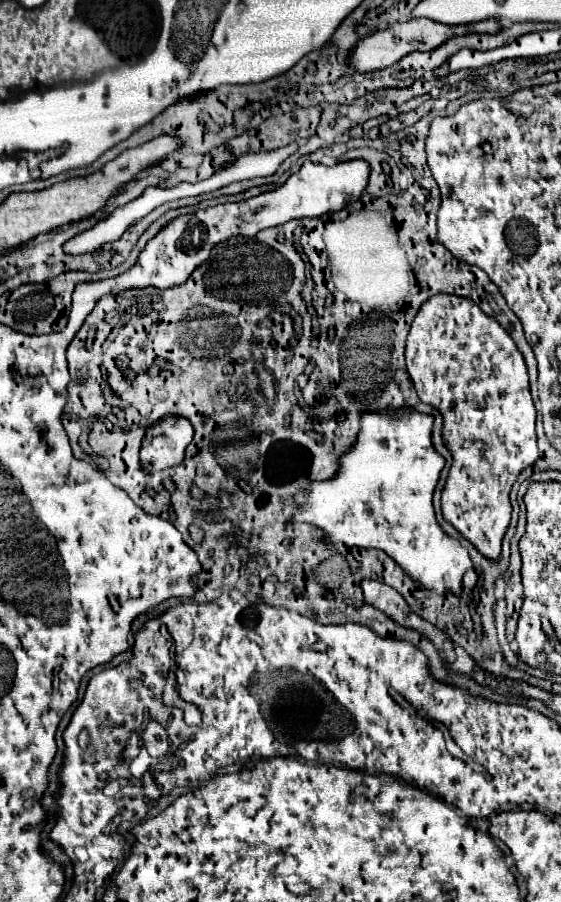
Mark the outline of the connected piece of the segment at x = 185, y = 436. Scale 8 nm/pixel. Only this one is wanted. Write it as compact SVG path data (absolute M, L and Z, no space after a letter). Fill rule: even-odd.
M168 415L168 417L164 417L160 423L158 423L158 429L154 431L154 425L152 425L152 429L148 429L148 433L146 433L146 441L142 443L142 465L146 467L146 460L150 463L150 472L156 472L161 471L163 469L169 468L169 467L175 467L176 465L179 465L185 456L185 450L188 446L188 443L192 441L192 437L194 437L194 429L192 429L192 423L188 421L188 419L184 419L184 417L176 417L176 415ZM164 429L174 429L172 433L174 433L174 437L168 437L168 433L166 435L157 435L154 436L154 433L156 431L164 431Z

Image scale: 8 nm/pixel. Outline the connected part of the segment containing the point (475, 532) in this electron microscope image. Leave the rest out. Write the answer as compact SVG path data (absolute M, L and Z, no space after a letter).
M434 295L416 313L408 341L406 365L418 397L444 415L442 435L452 451L452 467L442 491L442 515L448 519L476 549L490 559L500 557L502 537L510 523L508 493L520 471L538 459L536 447L536 409L528 389L528 371L522 353L500 323L480 311L474 301L458 295Z

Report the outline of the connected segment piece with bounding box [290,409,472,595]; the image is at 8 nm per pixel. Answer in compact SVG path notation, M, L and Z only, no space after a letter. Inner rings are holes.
M396 409L394 415L362 413L360 433L352 449L346 451L344 457L340 457L342 465L338 467L336 475L328 481L312 481L308 489L302 489L300 493L290 497L290 503L296 507L292 521L310 523L322 529L326 535L324 541L328 543L380 549L388 557L392 557L402 567L402 571L412 581L416 581L422 589L434 589L436 593L460 595L462 577L472 567L472 561L468 557L468 551L456 539L448 537L436 521L432 495L434 495L434 483L438 483L444 459L432 445L432 425L434 425L432 415L418 413L412 409Z

